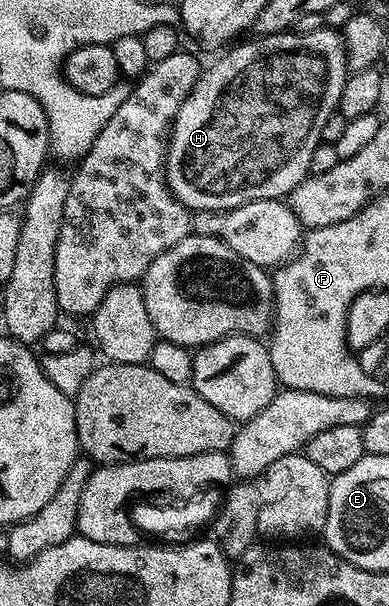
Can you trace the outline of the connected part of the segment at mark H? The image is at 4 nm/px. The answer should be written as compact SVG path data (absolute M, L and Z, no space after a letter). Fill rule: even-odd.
M305 29L253 37L250 43L230 46L222 59L202 70L187 101L179 107L169 130L169 148L165 150L165 182L190 212L224 213L260 199L284 200L309 175L311 157L317 148L315 132L327 115L340 108L345 81L351 72L340 30L301 30Z

